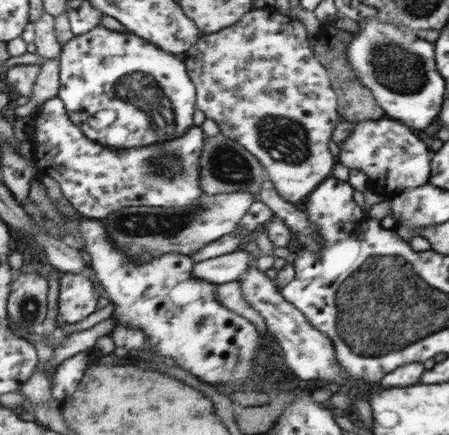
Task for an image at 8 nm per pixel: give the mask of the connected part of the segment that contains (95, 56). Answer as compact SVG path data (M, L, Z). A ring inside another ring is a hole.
M94 26L92 30L75 35L66 42L58 61L60 90L57 97L60 100L66 99L66 107L70 107L70 115L74 115L73 123L82 123L90 139L98 139L98 143L106 143L109 148L128 150L134 145L146 146L156 141L173 140L189 131L197 91L194 91L192 77L188 73L186 61L181 56L163 51L162 47L130 31L121 32ZM100 111L117 112L114 127L106 125L104 129L96 129L90 125L90 117Z

